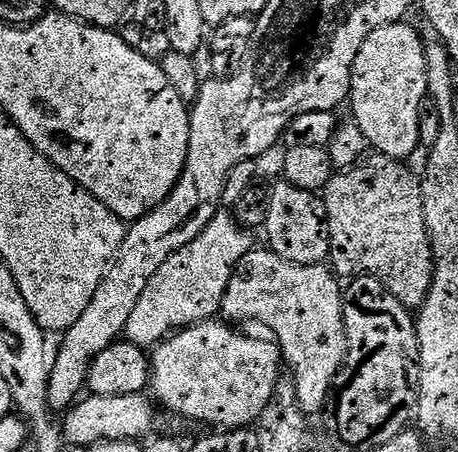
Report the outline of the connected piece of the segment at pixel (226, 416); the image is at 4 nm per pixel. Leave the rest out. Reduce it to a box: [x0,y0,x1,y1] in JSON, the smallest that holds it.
[150,319,282,431]

